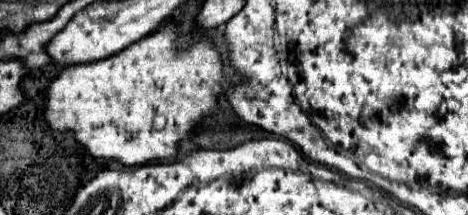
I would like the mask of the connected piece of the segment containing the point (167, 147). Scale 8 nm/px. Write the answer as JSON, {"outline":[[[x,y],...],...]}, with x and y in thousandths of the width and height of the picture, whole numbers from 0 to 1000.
{"outline":[[[357,116],[271,228],[186,302],[139,312],[122,367],[100,405],[96,563],[113,609],[147,609],[186,693],[190,721],[216,740],[246,740],[263,767],[306,767],[323,749],[353,749],[378,712],[378,665],[408,628],[421,572],[455,526],[464,488],[459,405],[476,367],[472,256],[434,172],[408,200],[400,237],[374,237],[378,126]]]}

